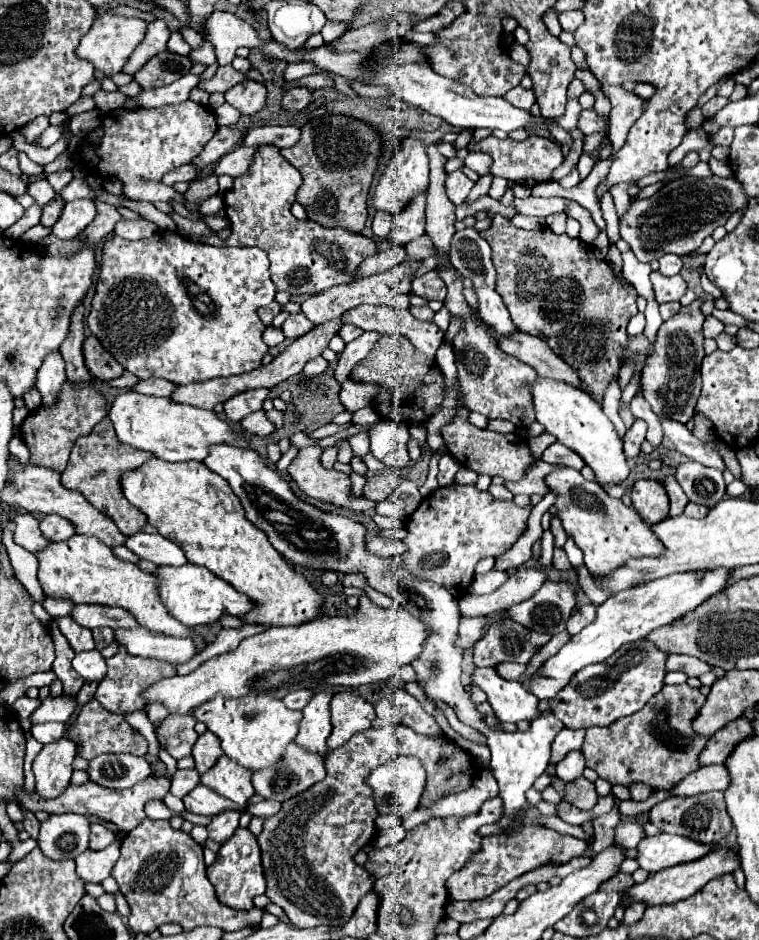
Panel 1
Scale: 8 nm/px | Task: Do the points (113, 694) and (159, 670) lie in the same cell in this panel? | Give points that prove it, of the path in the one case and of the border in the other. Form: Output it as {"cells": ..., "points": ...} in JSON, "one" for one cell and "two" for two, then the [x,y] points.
{"cells":"one","points":[[122,691]]}

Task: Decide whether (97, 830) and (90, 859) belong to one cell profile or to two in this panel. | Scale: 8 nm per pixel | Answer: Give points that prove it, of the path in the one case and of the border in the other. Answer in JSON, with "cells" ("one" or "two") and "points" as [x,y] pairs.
{"cells":"two","points":[[88,849],[102,850],[103,848],[106,848],[108,845],[110,845],[110,843],[115,839],[115,836],[117,835]]}

